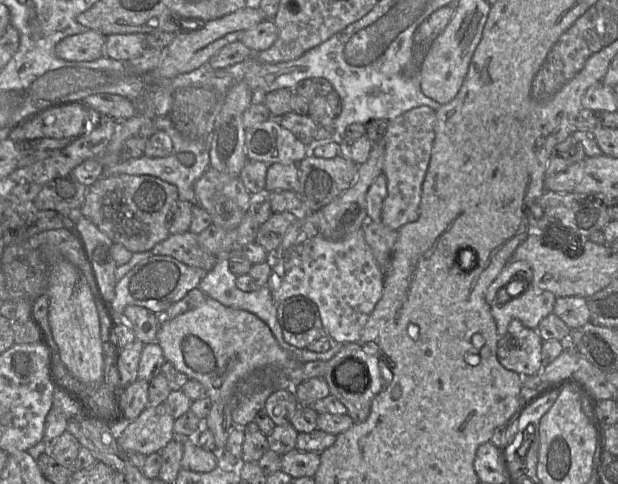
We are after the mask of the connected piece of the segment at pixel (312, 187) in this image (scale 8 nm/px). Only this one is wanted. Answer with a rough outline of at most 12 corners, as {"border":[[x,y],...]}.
{"border":[[307,155],[297,194],[307,212],[351,187],[359,165],[343,156]]}

